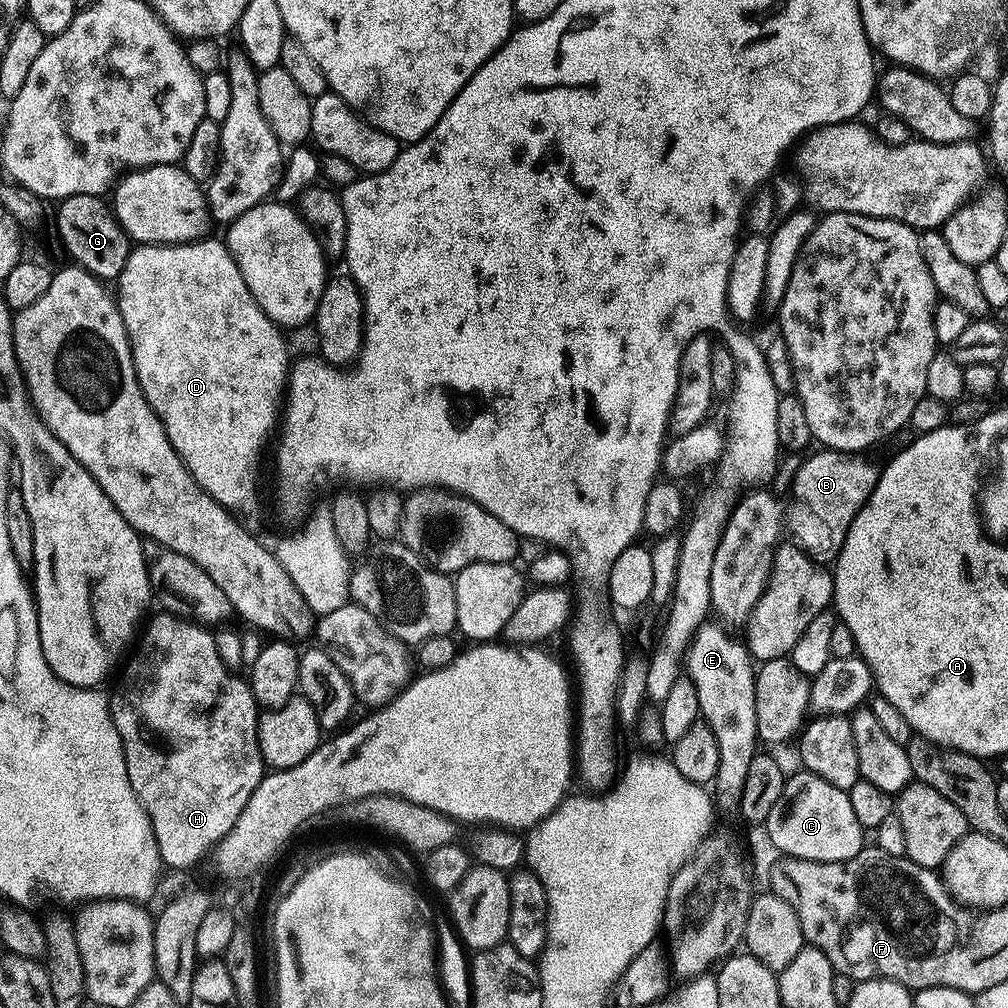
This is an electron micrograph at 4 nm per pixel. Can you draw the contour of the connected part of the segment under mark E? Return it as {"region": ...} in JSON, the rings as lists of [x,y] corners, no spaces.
{"region":[[[705,622],[694,633],[683,659],[687,679],[698,694],[703,723],[714,730],[718,738],[718,774],[714,781],[714,800],[724,808],[735,809],[740,802],[742,785],[750,762],[758,754],[754,682],[756,668],[747,643],[735,640],[723,623]]]}

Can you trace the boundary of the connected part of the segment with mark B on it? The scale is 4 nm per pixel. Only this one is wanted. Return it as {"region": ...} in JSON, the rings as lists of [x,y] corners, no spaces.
{"region":[[[821,449],[820,452],[808,457],[798,468],[793,480],[792,490],[795,496],[806,504],[809,512],[817,520],[792,520],[786,524],[787,531],[791,532],[791,539],[816,563],[830,564],[835,561],[841,550],[842,542],[850,528],[850,522],[857,516],[874,486],[879,480],[879,469],[874,468],[863,455],[857,453],[838,452],[832,449]]]}

